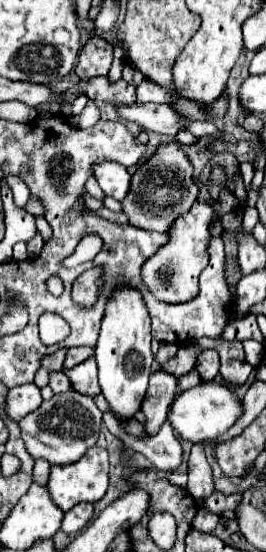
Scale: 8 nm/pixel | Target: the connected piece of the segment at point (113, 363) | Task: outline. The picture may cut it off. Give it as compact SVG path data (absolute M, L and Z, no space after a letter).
M125 286L113 294L101 322L99 340L95 346L95 358L99 366L99 384L103 396L111 412L115 412L115 416L119 418L119 426L125 430L127 422L133 420L133 416L141 410L153 364L151 322L143 298L137 290Z

